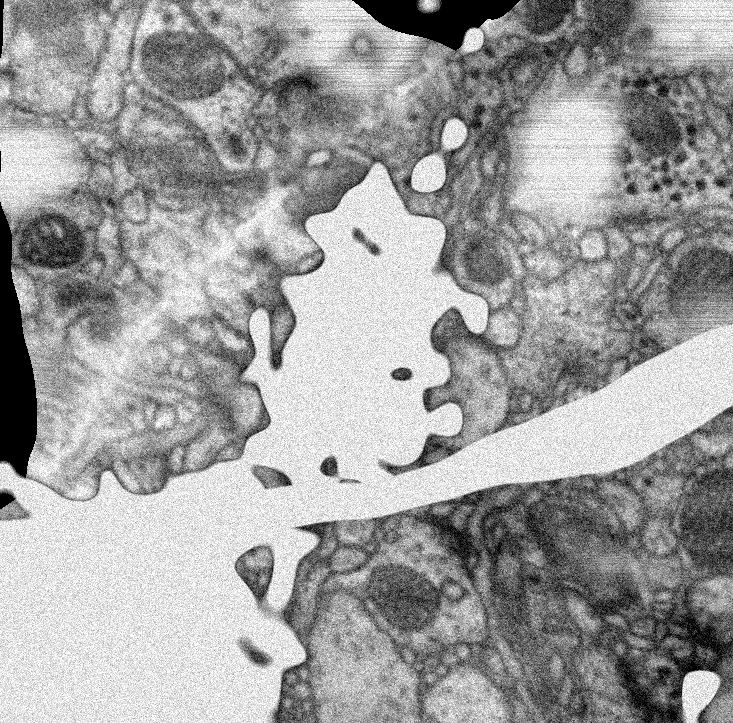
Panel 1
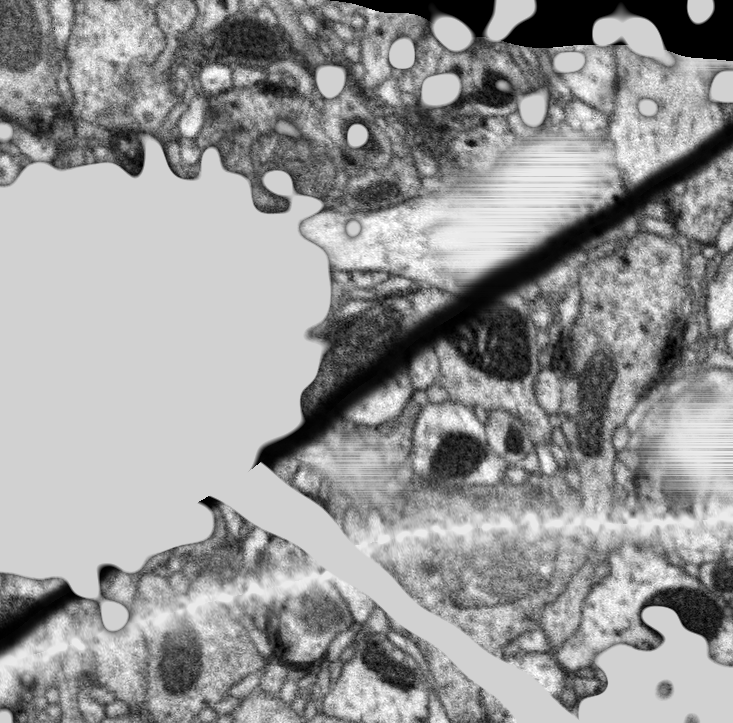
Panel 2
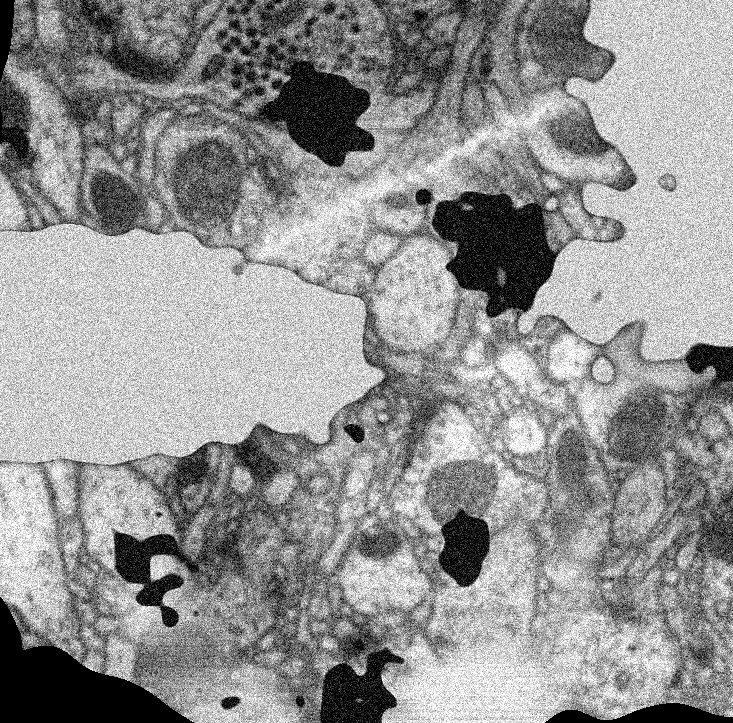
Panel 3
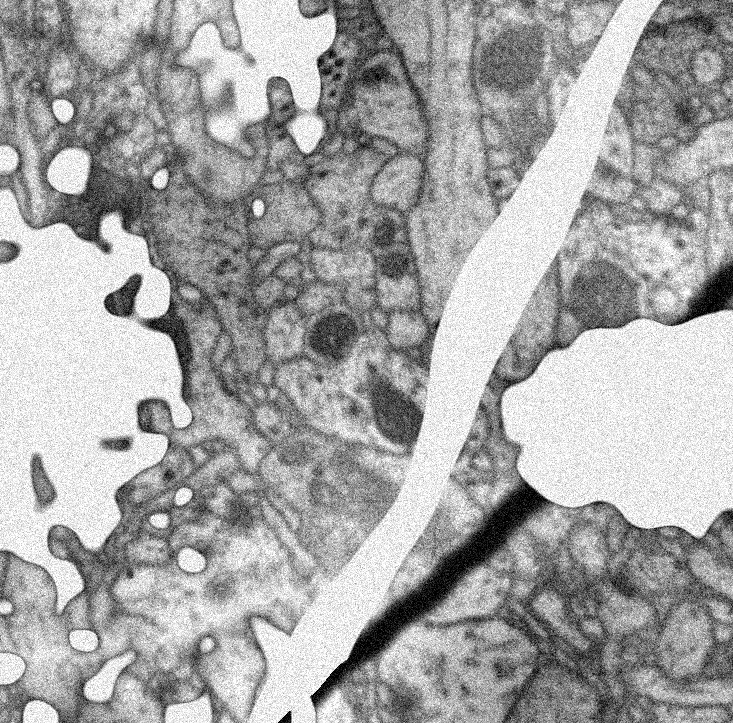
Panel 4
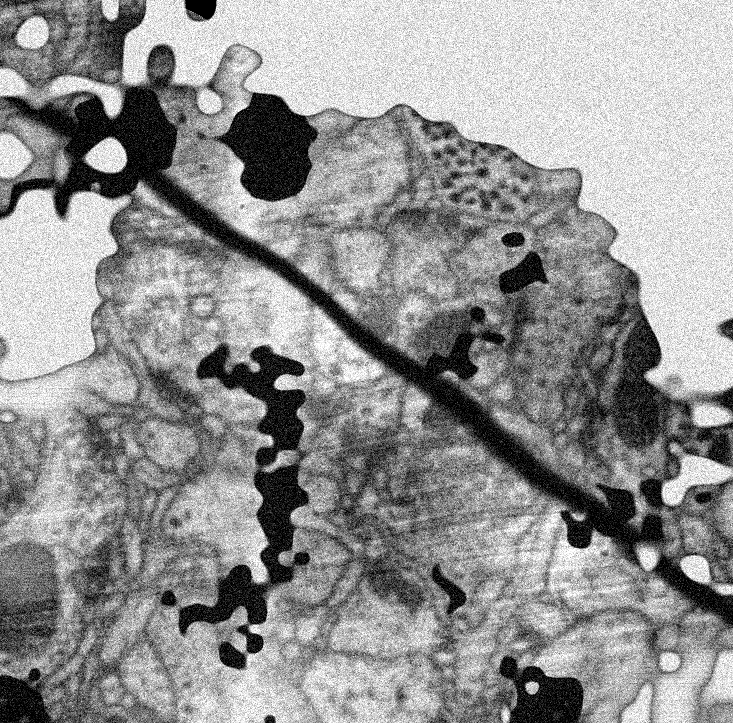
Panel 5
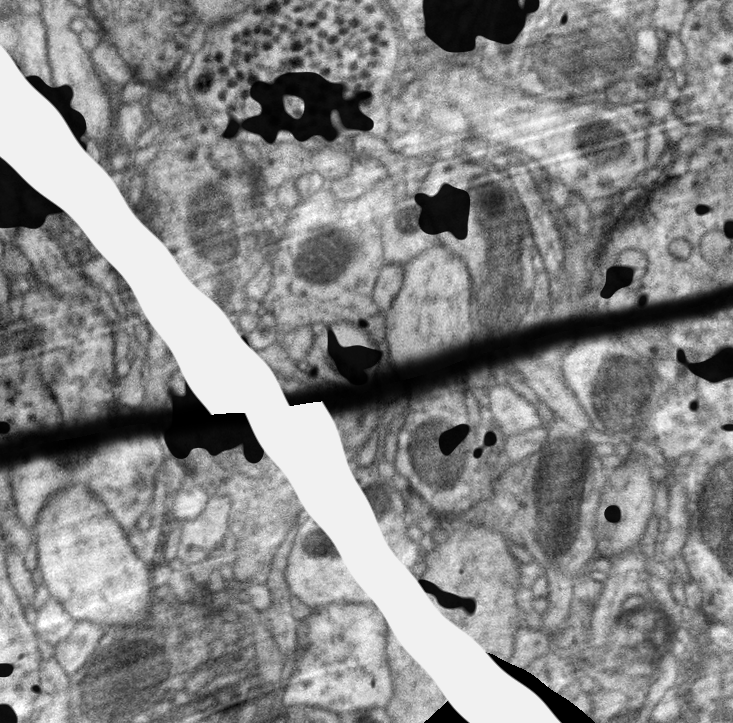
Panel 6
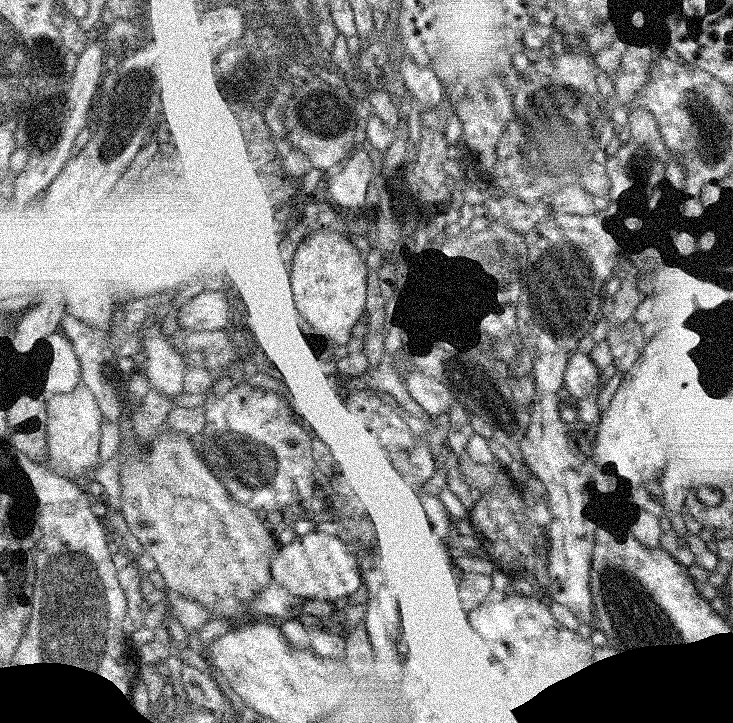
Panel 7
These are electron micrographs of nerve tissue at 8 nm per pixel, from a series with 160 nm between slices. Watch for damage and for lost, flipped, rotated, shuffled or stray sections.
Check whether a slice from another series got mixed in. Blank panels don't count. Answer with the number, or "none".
none

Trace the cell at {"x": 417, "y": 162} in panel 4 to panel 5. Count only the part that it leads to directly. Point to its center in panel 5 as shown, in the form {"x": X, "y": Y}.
{"x": 360, "y": 256}

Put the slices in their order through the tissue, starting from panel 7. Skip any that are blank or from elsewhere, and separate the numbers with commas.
7, 1, 3, 6, 2, 5, 4

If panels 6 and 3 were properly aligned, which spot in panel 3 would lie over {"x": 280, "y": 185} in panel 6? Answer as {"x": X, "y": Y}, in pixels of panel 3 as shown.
{"x": 284, "y": 161}

